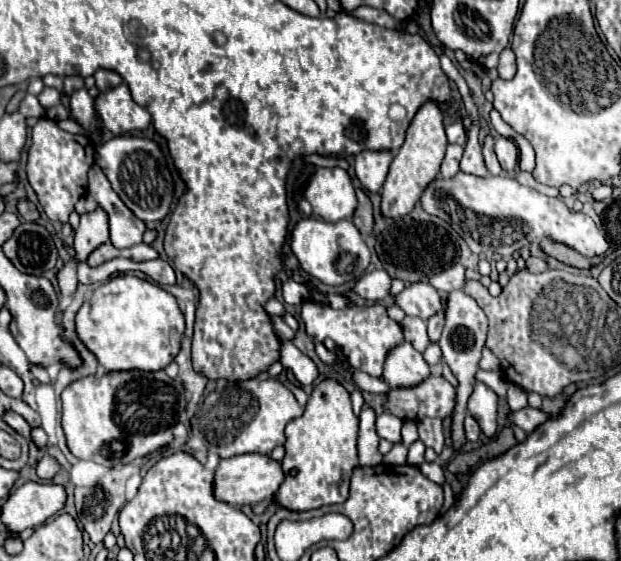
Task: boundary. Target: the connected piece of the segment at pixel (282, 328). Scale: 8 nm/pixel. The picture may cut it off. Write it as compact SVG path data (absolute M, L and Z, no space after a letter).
M272 315L270 317L270 321L272 321L272 327L274 327L274 333L284 341L284 339L292 339L294 337L294 331L282 321L282 317L278 317L278 315Z

